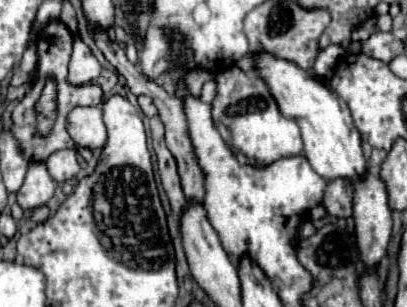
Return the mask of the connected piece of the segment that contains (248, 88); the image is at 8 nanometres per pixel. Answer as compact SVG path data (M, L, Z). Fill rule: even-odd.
M237 66L217 74L217 96L213 100L213 114L229 116L231 138L235 148L239 148L253 164L267 166L279 158L297 156L303 152L301 132L295 120L285 118L269 92L267 84L255 74L243 74Z

